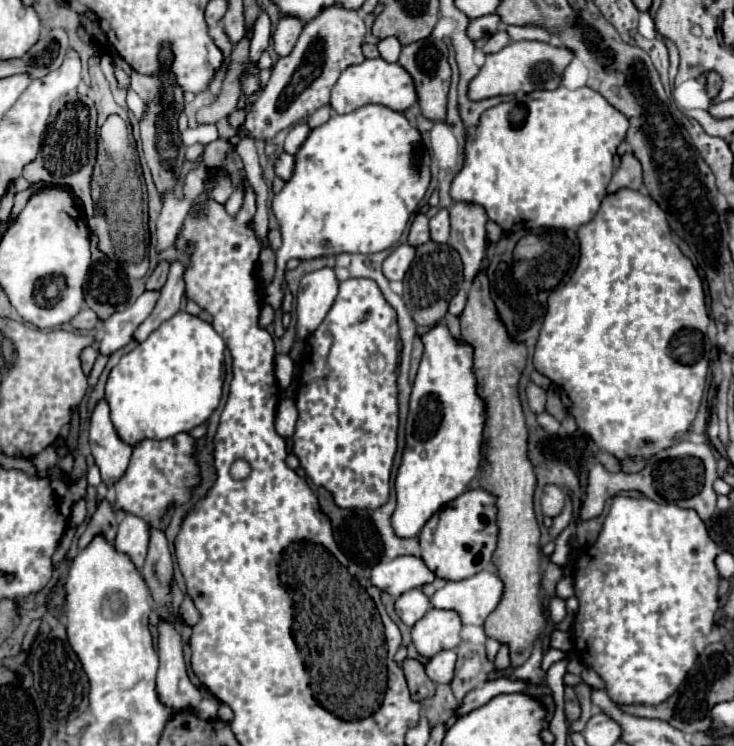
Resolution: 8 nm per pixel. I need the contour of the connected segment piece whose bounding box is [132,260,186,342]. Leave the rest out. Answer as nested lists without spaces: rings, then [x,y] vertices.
[[[180,260],[172,262],[170,272],[168,272],[168,280],[166,280],[164,288],[160,290],[160,300],[156,302],[154,312],[136,328],[136,332],[132,336],[134,342],[144,342],[162,322],[172,318],[180,310],[180,302],[182,302],[184,292],[186,292],[184,272],[186,272],[186,264],[182,264]]]

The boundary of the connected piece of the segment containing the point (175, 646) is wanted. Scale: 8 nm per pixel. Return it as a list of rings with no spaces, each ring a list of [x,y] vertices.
[[[160,620],[158,622],[160,640],[160,668],[156,680],[156,692],[164,706],[170,710],[186,710],[190,704],[200,704],[200,690],[190,682],[186,666],[182,660],[182,640],[176,626]]]

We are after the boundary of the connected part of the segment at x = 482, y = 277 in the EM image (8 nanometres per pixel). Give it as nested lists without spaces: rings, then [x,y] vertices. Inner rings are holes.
[[[488,258],[482,262],[470,292],[468,304],[460,316],[462,340],[474,346],[474,370],[478,392],[488,402],[488,418],[484,430],[484,460],[480,466],[480,486],[498,494],[498,548],[492,562],[498,566],[498,576],[504,582],[504,596],[494,614],[486,618],[484,630],[498,642],[508,642],[512,666],[524,664],[546,630],[546,614],[540,600],[540,528],[534,516],[534,464],[528,458],[528,428],[524,410],[518,398],[518,380],[526,368],[528,350],[524,342],[514,342],[506,332],[504,322],[490,298],[490,282],[486,276]]]

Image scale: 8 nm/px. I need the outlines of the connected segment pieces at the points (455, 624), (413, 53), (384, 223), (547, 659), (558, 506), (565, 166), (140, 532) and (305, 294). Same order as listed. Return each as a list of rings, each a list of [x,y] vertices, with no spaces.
[[[432,608],[426,618],[412,628],[412,642],[422,656],[432,658],[440,650],[456,648],[462,642],[460,632],[462,620],[454,610]]]
[[[434,36],[412,42],[402,48],[398,64],[402,64],[414,78],[422,114],[428,120],[444,120],[446,118],[446,96],[448,96],[448,88],[450,88],[450,64],[448,64],[446,44],[442,40],[436,40]]]
[[[366,104],[350,114],[332,114],[326,124],[310,132],[294,156],[294,176],[272,200],[272,210],[282,230],[282,248],[276,252],[276,276],[266,288],[264,300],[274,310],[280,308],[284,298],[282,276],[290,258],[310,260],[342,252],[376,254],[392,248],[400,240],[410,216],[416,212],[418,202],[430,186],[430,156],[428,152],[422,154],[420,148],[420,132],[410,126],[404,114],[380,104]]]
[[[550,648],[550,650],[544,654],[544,658],[542,658],[542,672],[546,672],[554,662],[558,662],[558,660],[562,660],[562,658],[564,658],[564,652],[562,652],[562,650]]]
[[[546,486],[542,494],[542,514],[544,516],[558,516],[564,508],[564,492],[558,486]]]
[[[560,86],[558,90],[534,90],[530,94],[518,94],[512,102],[498,104],[498,106],[494,106],[494,108],[490,108],[490,110],[486,110],[482,114],[480,124],[476,128],[476,136],[474,138],[466,138],[464,166],[462,166],[462,170],[452,180],[450,196],[456,202],[474,202],[474,204],[480,204],[486,210],[488,218],[494,220],[494,222],[498,222],[506,230],[506,234],[514,234],[514,232],[520,232],[520,230],[534,230],[534,228],[574,228],[576,230],[578,226],[588,224],[594,218],[594,214],[598,212],[600,202],[602,202],[602,198],[606,194],[608,182],[610,182],[612,172],[614,172],[614,154],[616,154],[616,148],[624,140],[626,130],[628,130],[626,116],[622,112],[618,112],[596,90],[592,90],[588,86],[582,86],[578,90],[568,90],[568,88]]]
[[[126,514],[118,526],[114,546],[118,552],[128,554],[132,562],[136,564],[136,568],[142,568],[144,558],[146,558],[148,540],[150,540],[150,524],[138,516]]]
[[[320,268],[302,278],[298,290],[298,338],[306,340],[328,314],[338,294],[334,268]]]

